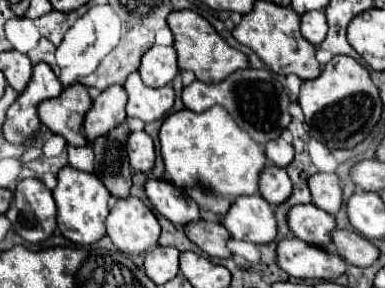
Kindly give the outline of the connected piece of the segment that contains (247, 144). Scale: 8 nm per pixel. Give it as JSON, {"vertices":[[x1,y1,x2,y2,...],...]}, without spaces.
{"vertices":[[213,106,201,114,191,110,169,114,161,124,159,140,167,176,177,188,183,188,199,208,223,216,237,196,257,194,259,172,267,164,263,146,253,142,221,106]]}

